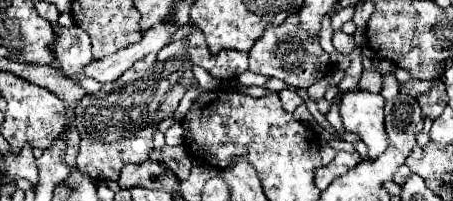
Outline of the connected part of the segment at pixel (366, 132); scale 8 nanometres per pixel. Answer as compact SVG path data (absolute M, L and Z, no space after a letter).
M348 91L342 95L340 113L344 129L350 133L358 133L368 145L370 159L376 159L388 147L382 95L370 91Z

